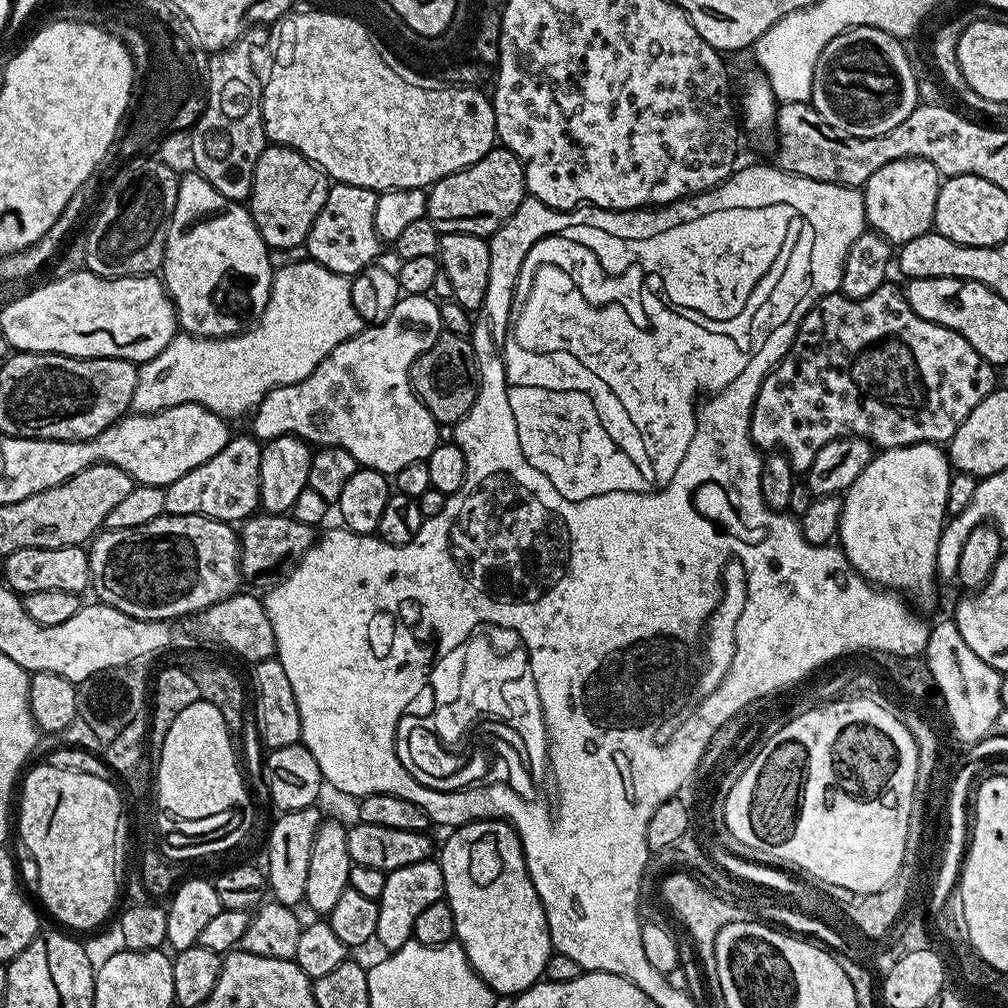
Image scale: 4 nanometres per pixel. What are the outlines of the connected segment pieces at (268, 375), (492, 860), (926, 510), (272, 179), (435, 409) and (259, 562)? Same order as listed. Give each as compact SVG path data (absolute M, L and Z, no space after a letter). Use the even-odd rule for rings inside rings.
M303 258L297 264L284 264L275 269L272 289L266 302L266 310L255 324L235 336L189 336L177 334L154 358L139 365L134 386L131 411L136 414L160 412L163 408L179 404L200 404L219 416L247 417L262 402L270 390L281 388L294 382L302 382L342 342L357 336L366 320L360 317L356 304L352 301L349 277L326 270L311 258Z
M475 820L469 824L461 824L455 829L456 832L444 844L444 849L439 849L438 863L442 870L442 878L444 879L444 896L448 901L450 910L454 910L454 926L456 927L455 939L464 948L464 953L468 959L468 963L472 965L472 969L479 974L491 986L493 992L500 996L515 997L517 994L531 988L544 976L546 970L546 962L553 954L552 939L550 938L550 930L548 929L548 919L546 918L546 910L544 904L540 900L538 890L534 886L534 882L528 873L528 863L524 857L524 848L520 844L520 835L516 829L508 823L507 820Z
M911 444L877 451L866 470L862 470L862 474L858 474L847 492L843 493L838 544L854 570L865 580L885 590L895 590L916 600L930 599L938 581L936 559L948 510L946 490L950 490L953 474L948 453L938 444Z
M275 142L265 147L252 175L250 219L269 249L296 248L299 244L301 247L307 241L314 218L326 202L329 187L329 177L301 152Z
M451 330L445 331L430 346L430 350L418 357L412 364L412 388L421 402L430 410L437 425L455 426L474 406L480 389L480 377L476 366L476 352L467 335L455 336Z
M257 511L243 521L238 528L240 575L253 584L253 589L267 590L281 584L288 577L289 569L276 568L279 564L295 566L318 539L315 527L306 522L298 522L290 514L283 512Z

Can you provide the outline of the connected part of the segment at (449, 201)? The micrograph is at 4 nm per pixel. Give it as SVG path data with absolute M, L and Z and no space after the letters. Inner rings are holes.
M495 146L473 165L461 172L452 172L431 185L426 192L426 216L437 232L465 232L471 236L491 238L512 217L512 211L525 199L524 166L508 148Z

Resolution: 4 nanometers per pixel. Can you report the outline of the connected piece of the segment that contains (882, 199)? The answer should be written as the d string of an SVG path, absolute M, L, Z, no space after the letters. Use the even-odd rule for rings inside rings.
M913 156L890 162L882 166L882 170L874 170L874 174L870 174L870 178L862 185L863 219L868 220L867 227L887 238L893 246L933 231L932 219L941 183L940 171L933 164Z

